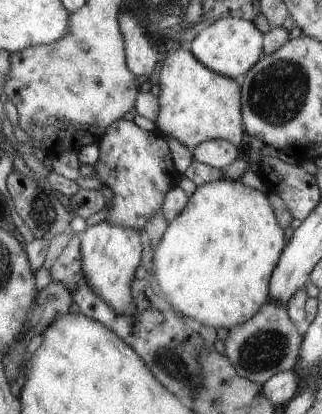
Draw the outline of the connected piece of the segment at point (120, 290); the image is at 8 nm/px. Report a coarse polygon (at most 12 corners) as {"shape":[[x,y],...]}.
{"shape":[[103,220],[81,269],[115,313],[133,313],[144,232]]}

